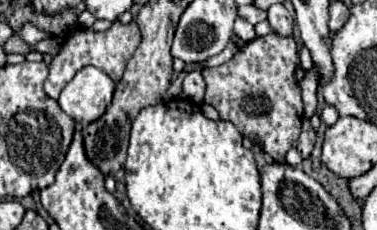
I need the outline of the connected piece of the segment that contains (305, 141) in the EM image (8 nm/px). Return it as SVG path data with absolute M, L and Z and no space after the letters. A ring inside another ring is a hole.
M304 118L304 122L302 122L302 134L300 134L300 140L298 140L296 150L300 152L300 156L302 156L302 158L308 158L308 156L312 154L314 144L316 144L316 132L314 132L314 128L312 128L310 120L308 120L308 118Z

